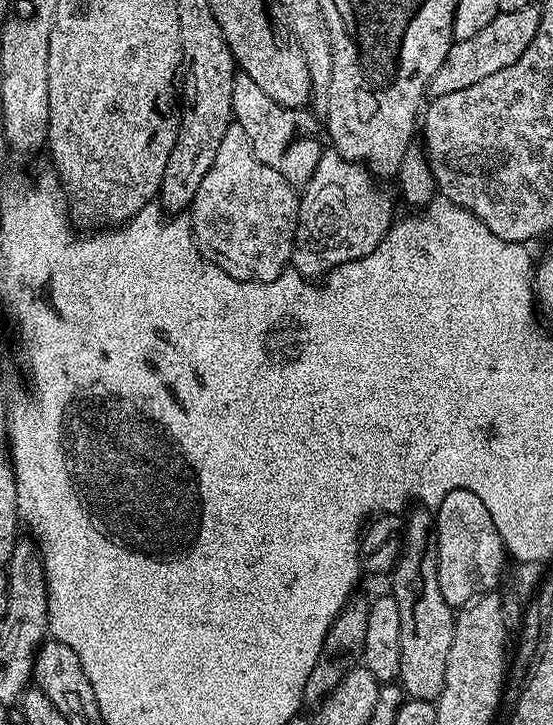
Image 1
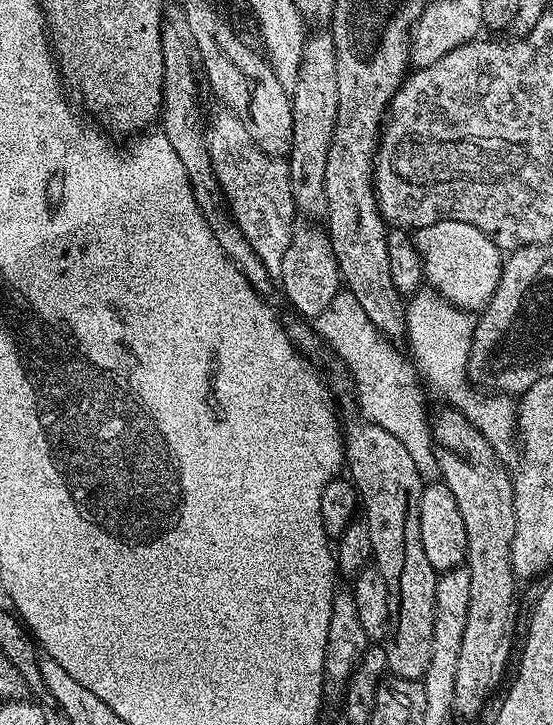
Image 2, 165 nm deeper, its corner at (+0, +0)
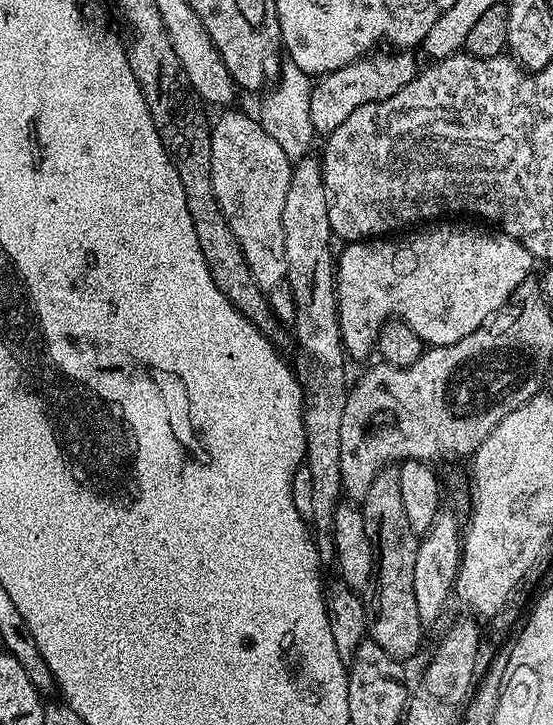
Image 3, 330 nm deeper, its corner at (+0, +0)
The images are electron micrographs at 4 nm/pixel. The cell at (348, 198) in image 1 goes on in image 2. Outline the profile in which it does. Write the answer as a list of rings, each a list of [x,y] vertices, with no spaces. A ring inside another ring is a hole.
[[[297,227],[290,238],[290,246],[282,258],[282,270],[278,284],[284,287],[284,296],[304,318],[318,318],[332,306],[332,299],[341,291],[340,267],[334,258],[332,240],[327,231],[320,228]]]

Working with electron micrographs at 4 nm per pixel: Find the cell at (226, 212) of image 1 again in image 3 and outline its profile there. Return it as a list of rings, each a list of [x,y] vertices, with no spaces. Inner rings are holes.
[[[232,110],[221,111],[220,117],[215,117],[212,124],[212,137],[210,138],[210,166],[212,167],[212,181],[214,182],[214,194],[218,198],[218,206],[222,210],[222,214],[226,218],[226,222],[230,226],[230,230],[234,234],[234,238],[238,238],[238,242],[242,246],[242,254],[246,258],[246,262],[250,266],[250,274],[254,278],[254,282],[258,282],[258,286],[265,290],[276,290],[285,283],[288,274],[288,263],[286,262],[286,254],[284,253],[284,235],[282,234],[282,210],[286,206],[286,190],[290,190],[290,178],[292,177],[293,161],[288,159],[286,150],[282,150],[282,146],[278,146],[278,142],[274,142],[274,138],[270,138],[270,134],[266,134],[266,130],[262,130],[259,119],[255,115],[247,116],[244,112],[228,112]]]

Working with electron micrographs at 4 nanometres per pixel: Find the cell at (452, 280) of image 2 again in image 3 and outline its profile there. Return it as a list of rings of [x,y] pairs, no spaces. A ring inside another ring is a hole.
[[[436,222],[431,226],[421,227],[419,230],[412,230],[405,240],[396,240],[400,238],[373,238],[371,240],[357,240],[348,242],[343,245],[344,249],[339,249],[338,259],[334,264],[336,273],[336,302],[340,311],[340,339],[342,347],[349,357],[352,356],[356,360],[364,360],[368,355],[373,355],[376,340],[380,336],[382,326],[390,318],[399,318],[410,326],[410,330],[414,330],[414,334],[418,334],[418,338],[427,342],[432,346],[443,346],[446,344],[457,344],[462,338],[466,338],[474,330],[478,330],[478,326],[482,326],[487,320],[492,319],[505,304],[511,301],[512,296],[518,290],[518,286],[522,286],[525,280],[533,275],[532,264],[534,258],[530,254],[530,250],[526,250],[526,246],[522,246],[514,238],[510,238],[506,233],[499,230],[489,230],[484,228],[471,228],[471,223],[460,222],[464,224],[448,224],[452,222]]]

